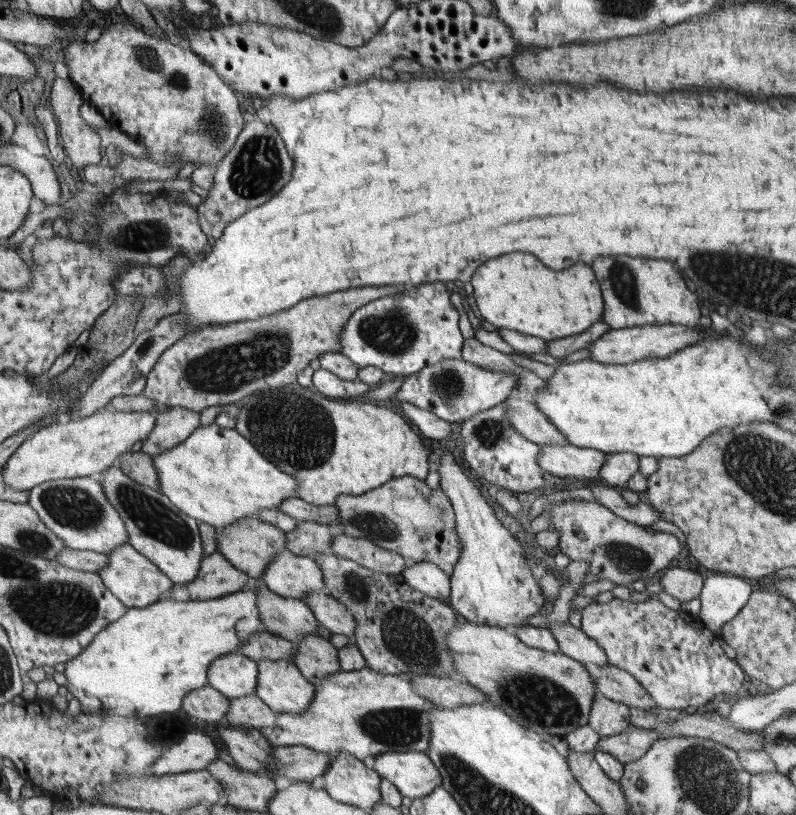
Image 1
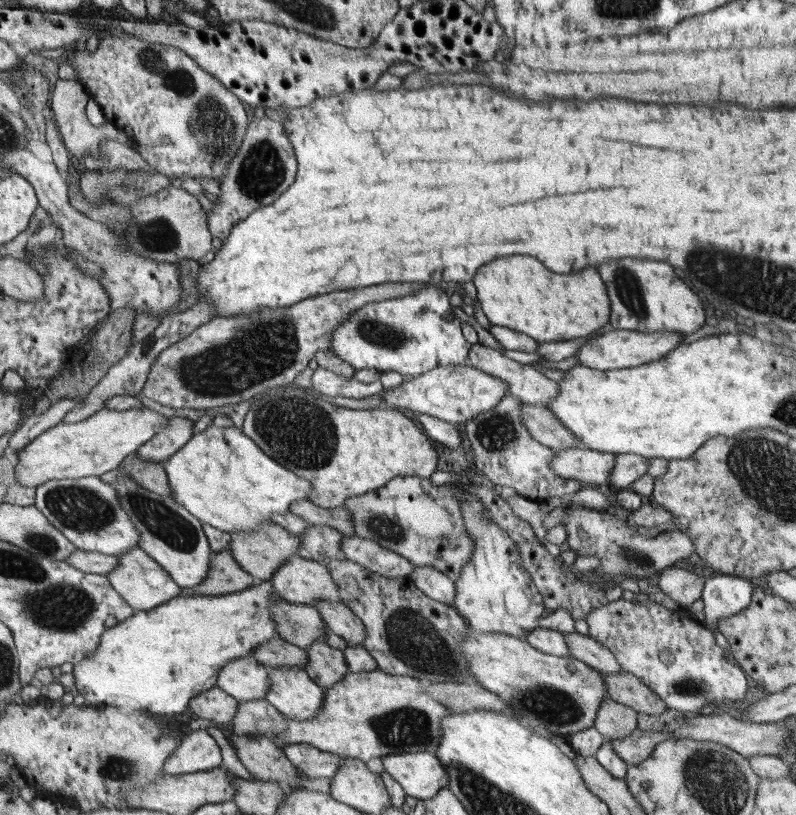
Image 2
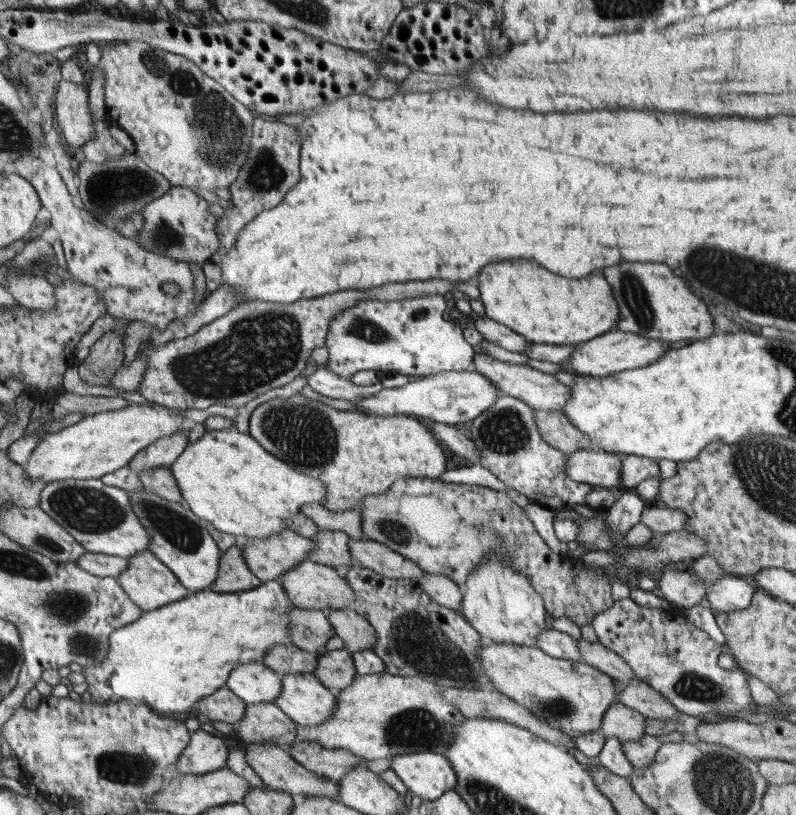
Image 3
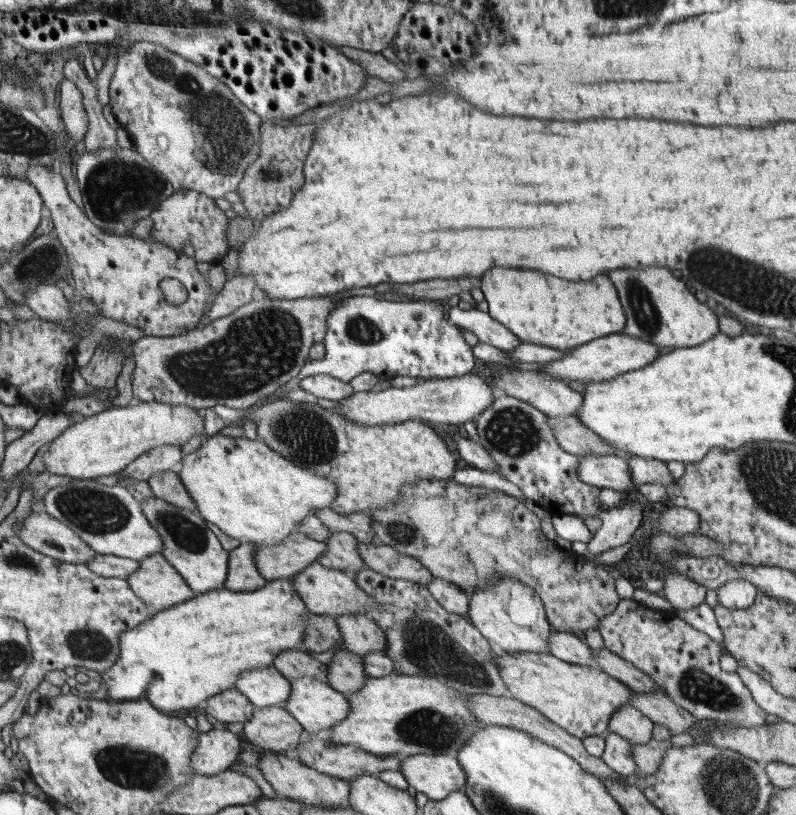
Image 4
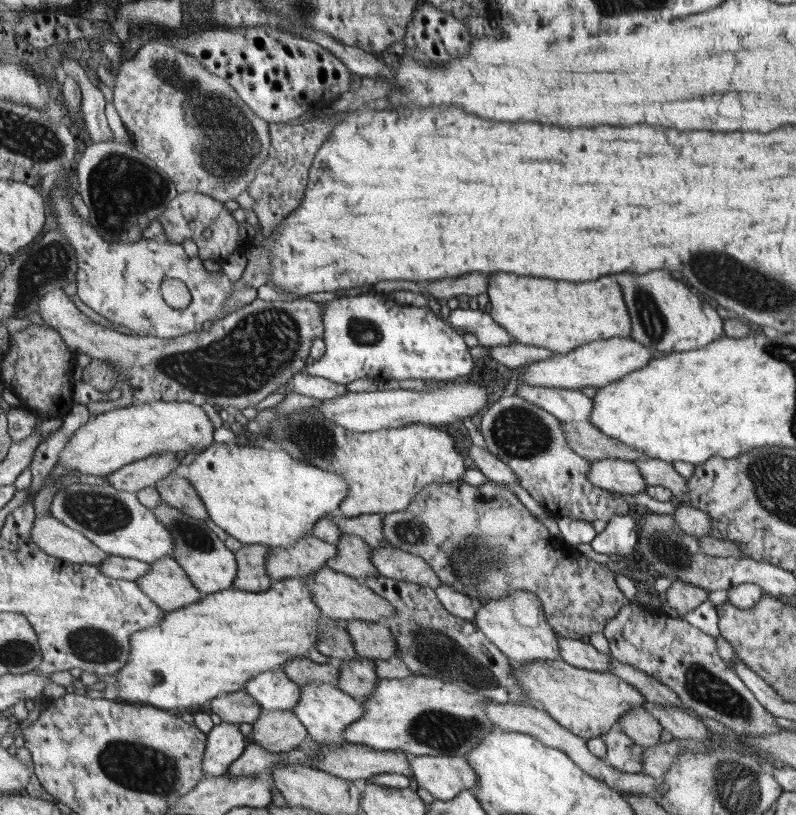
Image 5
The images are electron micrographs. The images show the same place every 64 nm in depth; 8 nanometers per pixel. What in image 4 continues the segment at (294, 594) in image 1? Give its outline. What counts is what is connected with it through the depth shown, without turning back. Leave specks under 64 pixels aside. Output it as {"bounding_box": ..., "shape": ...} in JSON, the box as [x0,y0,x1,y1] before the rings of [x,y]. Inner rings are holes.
{"bounding_box":[291,562,377,618],"shape":[[[313,562],[307,570],[293,576],[291,582],[293,582],[293,590],[297,592],[299,600],[305,604],[305,608],[311,614],[323,614],[323,616],[335,618],[339,614],[341,616],[343,614],[363,614],[365,610],[377,608],[377,602],[357,588],[357,582],[353,580],[351,574],[339,572],[339,570],[333,570],[333,568],[325,568],[319,562]]]}

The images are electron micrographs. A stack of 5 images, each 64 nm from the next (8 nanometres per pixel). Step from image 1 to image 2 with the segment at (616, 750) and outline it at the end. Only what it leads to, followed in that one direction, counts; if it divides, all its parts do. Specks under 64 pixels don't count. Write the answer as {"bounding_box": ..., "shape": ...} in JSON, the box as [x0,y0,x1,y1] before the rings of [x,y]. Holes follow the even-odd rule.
{"bounding_box":[609,728,667,766],"shape":[[[637,728],[637,730],[631,730],[631,736],[623,740],[609,740],[609,744],[617,752],[617,756],[623,762],[627,762],[627,766],[637,766],[651,756],[651,752],[655,750],[657,744],[661,744],[661,740],[667,740],[667,734],[643,732]]]}

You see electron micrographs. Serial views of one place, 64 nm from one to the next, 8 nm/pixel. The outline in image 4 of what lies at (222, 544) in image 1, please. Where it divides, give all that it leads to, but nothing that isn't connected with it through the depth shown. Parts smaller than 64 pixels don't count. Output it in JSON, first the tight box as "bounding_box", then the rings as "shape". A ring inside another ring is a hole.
{"bounding_box":[255,532,329,580],"shape":[[[293,532],[287,540],[279,544],[255,544],[255,562],[261,576],[271,580],[291,580],[299,572],[307,570],[313,562],[323,556],[329,546],[325,542],[309,540],[305,534]]]}

